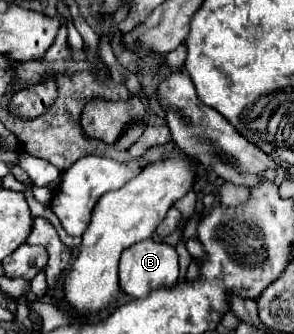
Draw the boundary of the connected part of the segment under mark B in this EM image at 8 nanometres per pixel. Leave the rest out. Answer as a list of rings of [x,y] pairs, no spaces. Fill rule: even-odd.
[[[145,239],[139,241],[131,247],[127,247],[121,253],[121,263],[119,263],[119,285],[121,289],[133,297],[133,299],[141,299],[147,297],[151,291],[159,289],[159,287],[175,287],[179,277],[179,263],[177,263],[177,251],[173,245],[165,243],[165,241],[153,241],[153,239]]]

